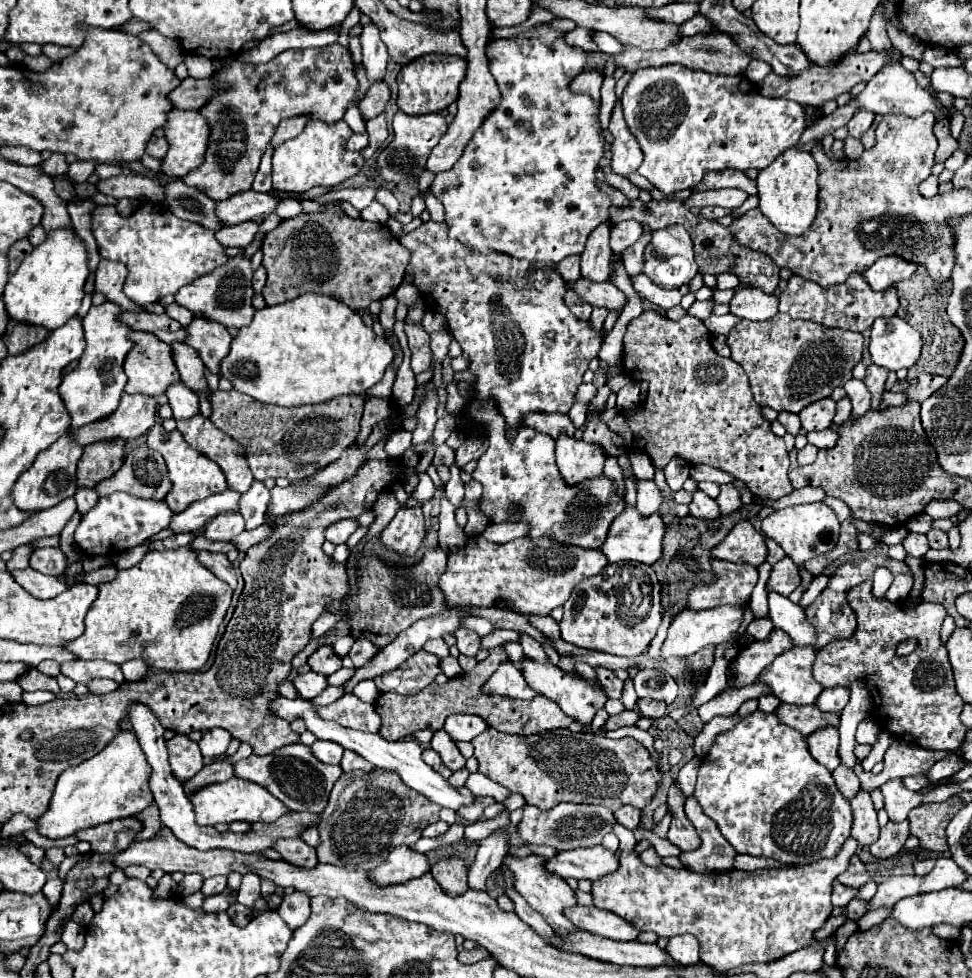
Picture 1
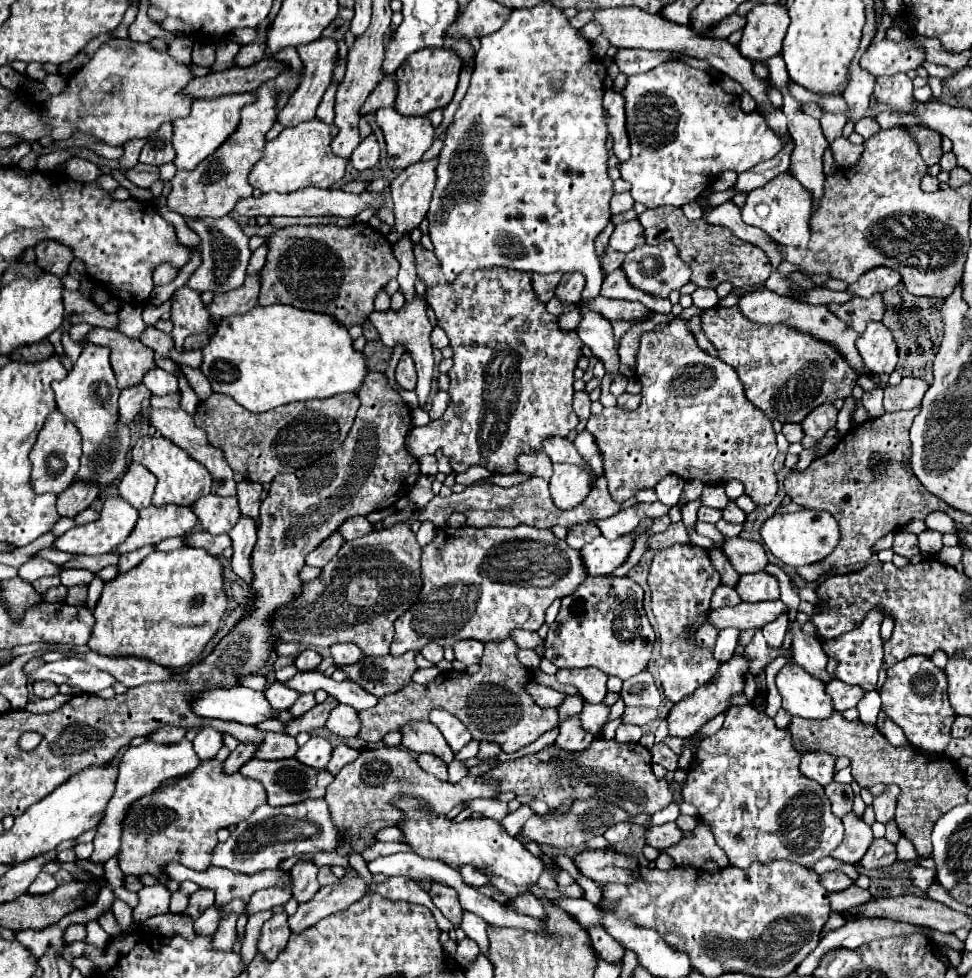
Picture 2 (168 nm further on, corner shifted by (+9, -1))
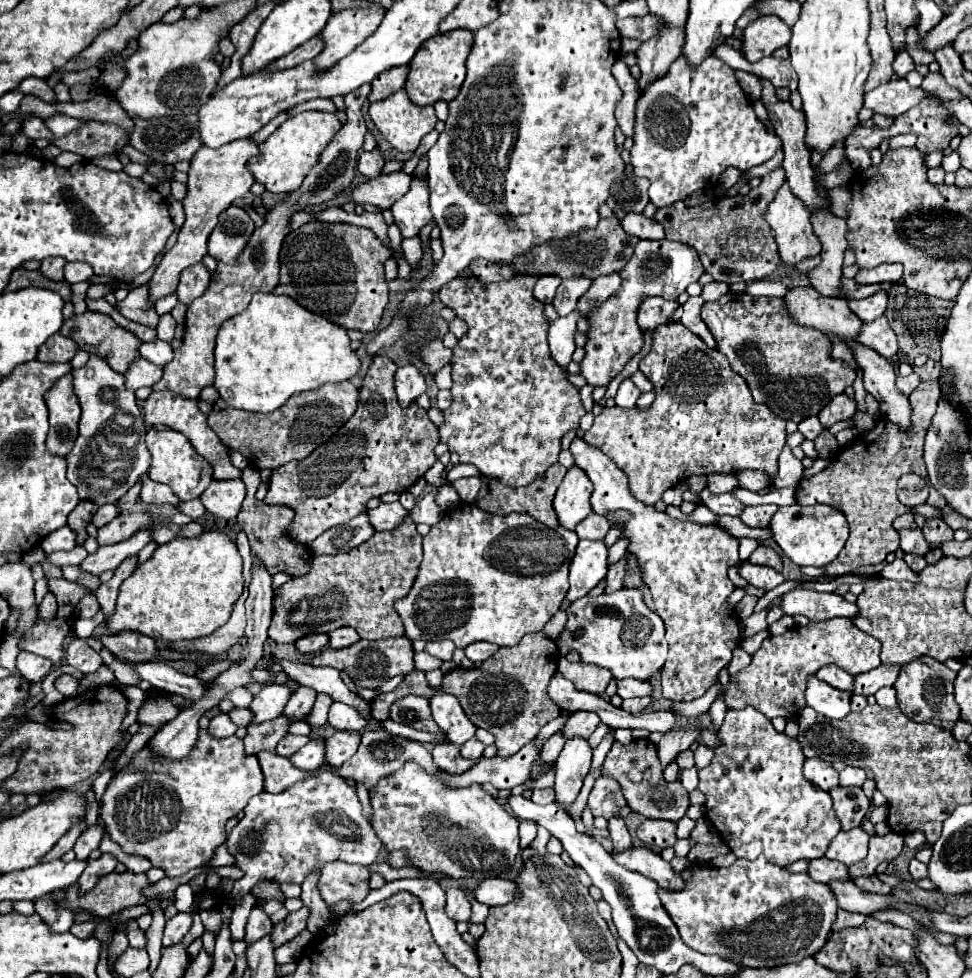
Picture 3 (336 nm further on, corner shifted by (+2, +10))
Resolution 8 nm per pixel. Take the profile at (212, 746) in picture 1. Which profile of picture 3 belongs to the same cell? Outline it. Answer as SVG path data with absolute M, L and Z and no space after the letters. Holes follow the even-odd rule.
M217 714L215 718L211 718L209 732L215 738L227 738L227 736L233 736L237 732L237 726L231 722L231 718L227 714Z

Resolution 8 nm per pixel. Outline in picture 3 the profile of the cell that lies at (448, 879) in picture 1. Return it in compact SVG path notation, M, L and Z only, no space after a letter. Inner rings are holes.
M449 888L447 890L445 912L455 922L469 922L471 904L469 904L469 900L467 900L467 896L465 896L463 890L457 890L457 888Z

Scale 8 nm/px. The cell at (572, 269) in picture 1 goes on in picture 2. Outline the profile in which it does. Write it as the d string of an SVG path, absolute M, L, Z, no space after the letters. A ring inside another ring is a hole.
M552 273L552 275L534 275L532 283L534 283L534 291L540 297L540 301L548 303L554 297L556 285L562 279L562 273Z

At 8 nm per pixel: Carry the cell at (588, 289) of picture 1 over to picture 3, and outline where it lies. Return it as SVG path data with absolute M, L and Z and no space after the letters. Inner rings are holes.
M645 298L637 322L643 330L655 330L661 324L669 324L673 312L679 308L679 302L675 300L663 300L663 298Z

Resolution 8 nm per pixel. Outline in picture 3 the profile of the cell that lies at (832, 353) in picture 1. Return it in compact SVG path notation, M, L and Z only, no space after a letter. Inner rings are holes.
M727 292L715 302L705 302L701 318L709 326L717 342L717 350L727 356L731 370L745 378L753 400L765 404L783 420L793 420L799 424L807 416L817 416L831 402L831 398L843 394L857 376L847 362L831 358L831 342L823 332L799 326L787 316L787 306L783 298L755 298L749 294Z

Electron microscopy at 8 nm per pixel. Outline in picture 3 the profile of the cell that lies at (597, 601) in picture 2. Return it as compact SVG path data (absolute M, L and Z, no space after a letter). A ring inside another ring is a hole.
M621 588L613 594L601 594L597 598L583 596L571 602L567 616L567 626L557 642L561 654L575 648L583 662L611 670L615 680L651 680L657 672L661 672L667 658L663 620L645 606L639 590Z

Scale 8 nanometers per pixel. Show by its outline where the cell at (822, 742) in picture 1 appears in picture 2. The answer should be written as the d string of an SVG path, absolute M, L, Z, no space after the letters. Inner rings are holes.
M806 751L806 753L802 753L800 771L806 777L818 781L820 785L828 785L828 781L832 781L832 777L834 777L834 763L836 763L836 757L832 753Z

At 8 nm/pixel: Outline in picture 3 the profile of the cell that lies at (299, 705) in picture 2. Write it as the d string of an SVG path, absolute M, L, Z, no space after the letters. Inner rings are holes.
M301 686L295 694L291 694L291 698L283 710L283 716L289 720L303 720L311 712L315 698L317 698L317 692L313 688Z

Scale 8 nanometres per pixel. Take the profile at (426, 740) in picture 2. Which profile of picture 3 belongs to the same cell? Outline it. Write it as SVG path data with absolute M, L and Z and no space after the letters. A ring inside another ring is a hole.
M405 696L399 698L397 702L391 704L389 708L389 718L395 722L403 722L415 730L425 730L431 734L441 734L445 736L439 726L435 726L435 720L431 718L429 710L429 700L423 696Z

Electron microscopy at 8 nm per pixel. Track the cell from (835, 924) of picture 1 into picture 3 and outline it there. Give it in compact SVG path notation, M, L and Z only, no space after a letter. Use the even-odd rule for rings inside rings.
M837 910L837 920L835 920L833 930L839 932L843 928L861 926L865 920L867 920L867 916L863 916L863 914L851 914L851 912L845 912L845 910Z

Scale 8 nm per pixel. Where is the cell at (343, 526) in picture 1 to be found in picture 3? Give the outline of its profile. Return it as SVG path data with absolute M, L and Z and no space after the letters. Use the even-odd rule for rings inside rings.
M401 502L379 504L375 510L369 510L369 520L377 532L383 532L383 530L395 530L397 526L401 526L407 514L409 512L401 506Z

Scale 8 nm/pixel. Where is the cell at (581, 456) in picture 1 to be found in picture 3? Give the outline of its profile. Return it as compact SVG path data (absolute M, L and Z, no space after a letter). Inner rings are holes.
M573 466L571 470L567 470L567 476L557 488L553 500L559 524L567 530L575 530L575 526L593 512L589 498L591 498L591 480L587 478L587 474L583 474L583 470Z

